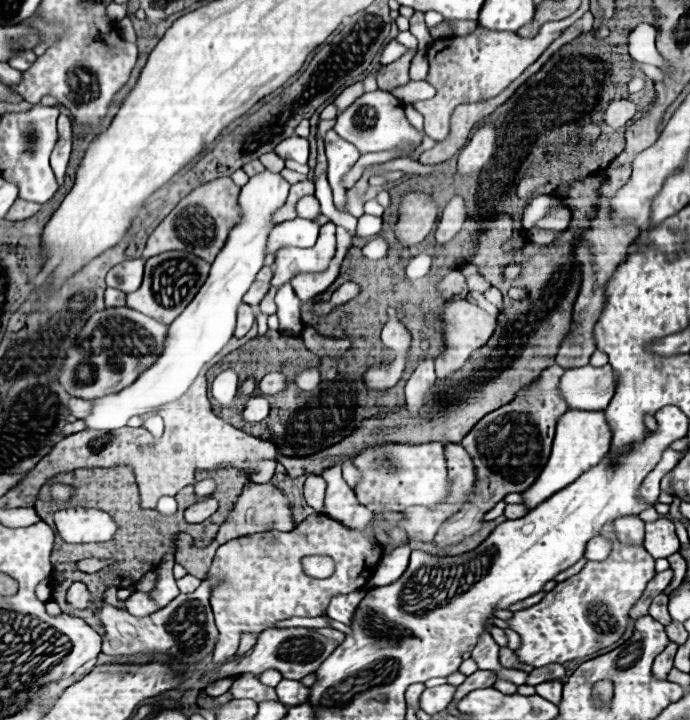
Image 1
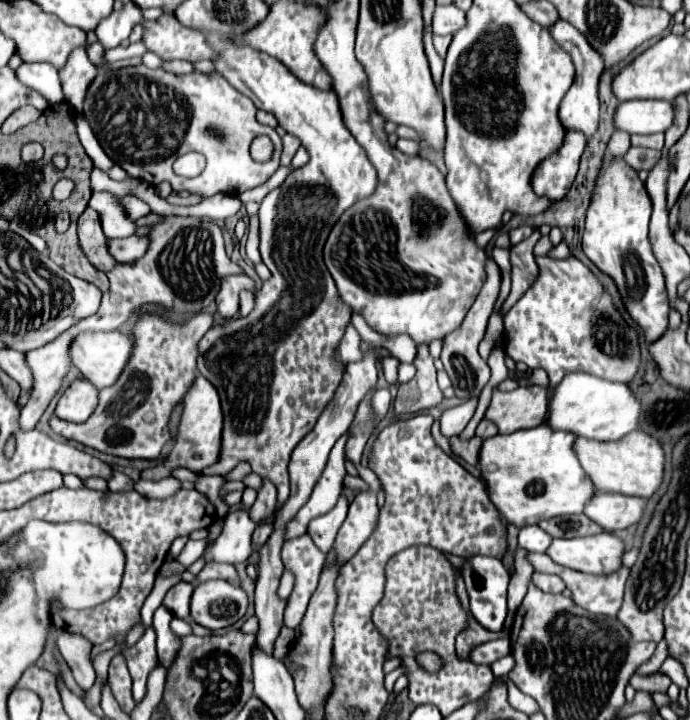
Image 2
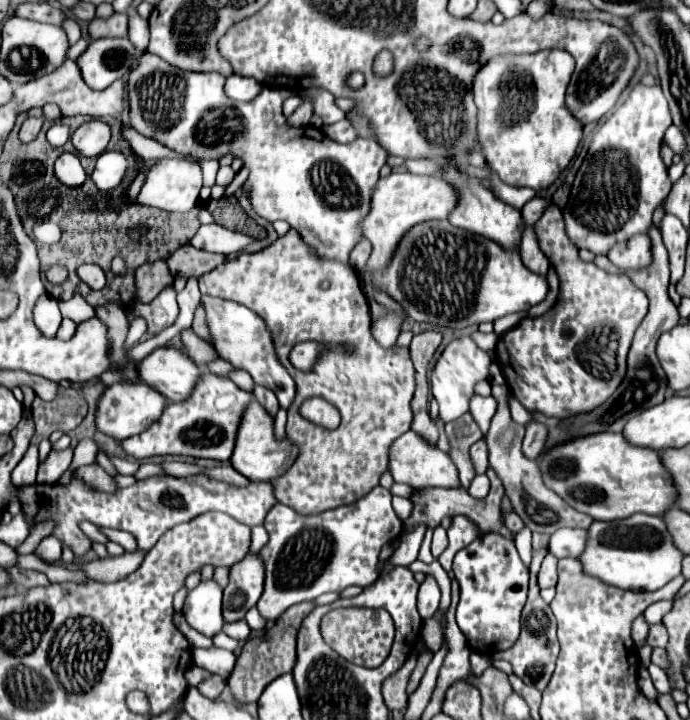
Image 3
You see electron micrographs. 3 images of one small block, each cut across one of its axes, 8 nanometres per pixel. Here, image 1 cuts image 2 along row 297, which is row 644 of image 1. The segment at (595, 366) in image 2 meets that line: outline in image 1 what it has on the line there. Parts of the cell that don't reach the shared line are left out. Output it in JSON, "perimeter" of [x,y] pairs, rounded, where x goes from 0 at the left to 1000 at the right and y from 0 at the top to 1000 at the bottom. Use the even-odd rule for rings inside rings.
{"perimeter":[[[878,728],[872,744],[890,753],[884,772],[875,781],[852,781],[835,800],[812,808],[794,822],[786,836],[745,850],[736,861],[739,872],[757,886],[757,897],[748,903],[759,922],[774,928],[791,922],[817,922],[823,917],[867,906],[890,894],[910,867],[910,847],[919,833],[930,828],[936,811],[948,803],[948,775],[933,758],[907,758],[893,750],[890,731]]]}

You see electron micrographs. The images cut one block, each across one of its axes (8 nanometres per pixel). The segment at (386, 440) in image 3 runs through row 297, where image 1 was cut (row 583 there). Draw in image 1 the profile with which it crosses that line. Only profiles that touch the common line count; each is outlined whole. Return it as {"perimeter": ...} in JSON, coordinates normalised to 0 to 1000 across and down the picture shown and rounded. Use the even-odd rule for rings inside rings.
{"perimeter":[[[467,714],[446,717],[423,739],[391,736],[391,739],[354,744],[354,747],[342,747],[342,750],[328,753],[325,758],[316,761],[316,767],[307,778],[307,789],[296,803],[296,806],[307,806],[307,803],[316,806],[307,814],[307,825],[304,825],[307,850],[310,850],[310,858],[313,858],[313,869],[319,875],[319,886],[313,892],[307,922],[313,922],[313,928],[316,928],[316,922],[330,919],[342,908],[351,881],[374,883],[380,875],[394,872],[397,864],[414,861],[414,858],[423,858],[423,856],[470,856],[472,842],[475,842],[481,828],[516,822],[530,811],[536,797],[528,797],[528,789],[530,789],[530,794],[539,794],[545,789],[551,772],[554,772],[554,761],[548,758],[536,731],[530,733],[530,739],[522,739],[522,736],[510,736],[510,733],[504,733],[504,731],[475,719],[475,717],[467,717]],[[446,769],[475,769],[475,772],[481,772],[484,781],[487,781],[487,794],[472,806],[458,806],[458,803],[443,800],[438,794],[435,778]]]}

